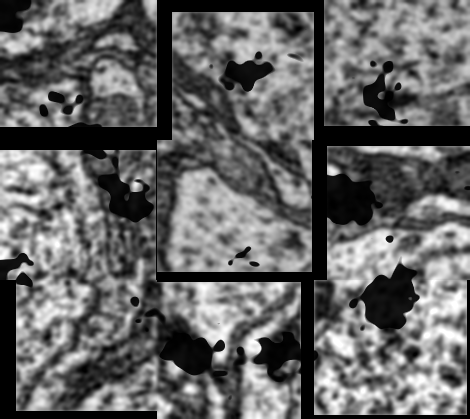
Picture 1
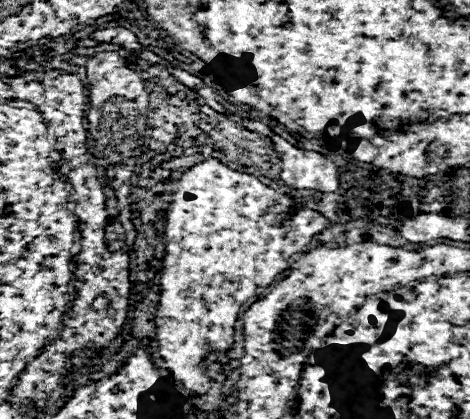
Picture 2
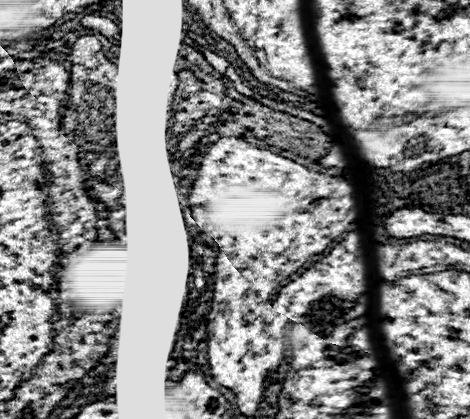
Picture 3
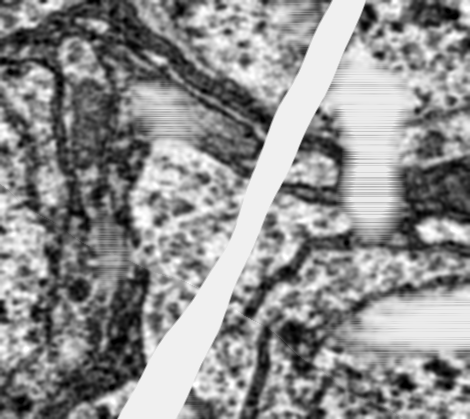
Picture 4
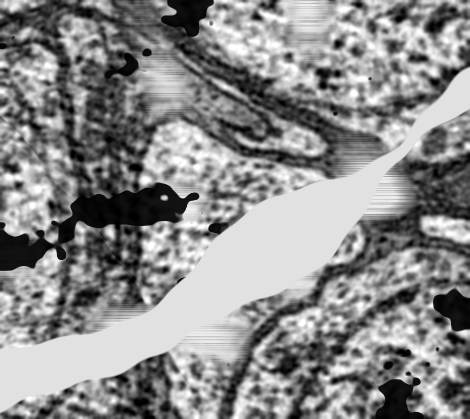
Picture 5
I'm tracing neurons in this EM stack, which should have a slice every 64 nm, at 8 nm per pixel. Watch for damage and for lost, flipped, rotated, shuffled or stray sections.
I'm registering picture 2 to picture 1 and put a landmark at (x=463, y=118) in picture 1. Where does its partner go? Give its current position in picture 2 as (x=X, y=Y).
(x=454, y=148)

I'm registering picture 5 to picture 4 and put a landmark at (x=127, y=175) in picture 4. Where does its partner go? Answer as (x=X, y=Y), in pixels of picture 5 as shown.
(x=140, y=162)

